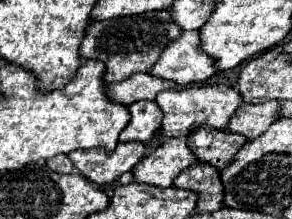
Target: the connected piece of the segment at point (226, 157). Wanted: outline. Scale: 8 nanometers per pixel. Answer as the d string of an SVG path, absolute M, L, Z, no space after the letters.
M213 129L211 133L213 133L213 143L209 147L195 147L193 141L189 141L189 147L199 161L211 163L217 169L225 169L227 165L233 163L233 157L239 153L241 145L247 143L247 137L241 137L239 133L217 131L217 129Z

